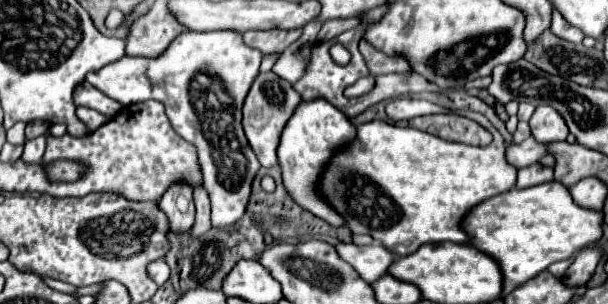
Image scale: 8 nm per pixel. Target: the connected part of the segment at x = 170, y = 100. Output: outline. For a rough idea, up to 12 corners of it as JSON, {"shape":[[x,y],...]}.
{"shape":[[186,32],[86,82],[158,100],[198,148],[212,226],[238,222],[260,164],[242,102],[263,54],[236,32]]}

